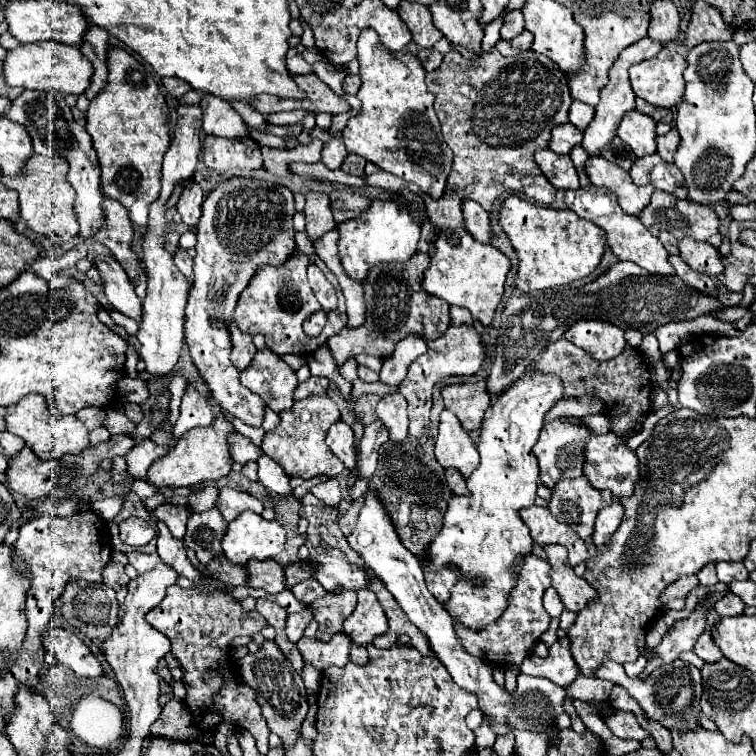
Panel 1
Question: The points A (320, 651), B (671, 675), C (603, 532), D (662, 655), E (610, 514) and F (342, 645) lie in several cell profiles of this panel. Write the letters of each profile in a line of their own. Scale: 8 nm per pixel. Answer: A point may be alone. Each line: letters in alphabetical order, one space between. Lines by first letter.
A F
B
C E
D

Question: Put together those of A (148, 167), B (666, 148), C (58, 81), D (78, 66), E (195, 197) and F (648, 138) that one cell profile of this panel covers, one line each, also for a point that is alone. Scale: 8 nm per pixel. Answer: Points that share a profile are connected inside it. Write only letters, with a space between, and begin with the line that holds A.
A
B
C D
E
F

